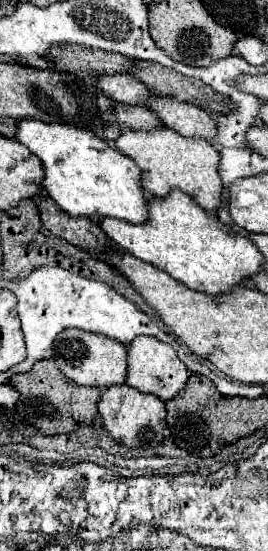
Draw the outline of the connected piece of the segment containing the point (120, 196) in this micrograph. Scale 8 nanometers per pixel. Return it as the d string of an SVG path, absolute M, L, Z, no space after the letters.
M26 118L18 126L16 140L42 160L44 188L52 200L70 216L84 216L90 220L118 218L132 224L142 224L148 218L148 198L140 186L140 170L136 162L88 130L74 130L74 126L44 124Z

